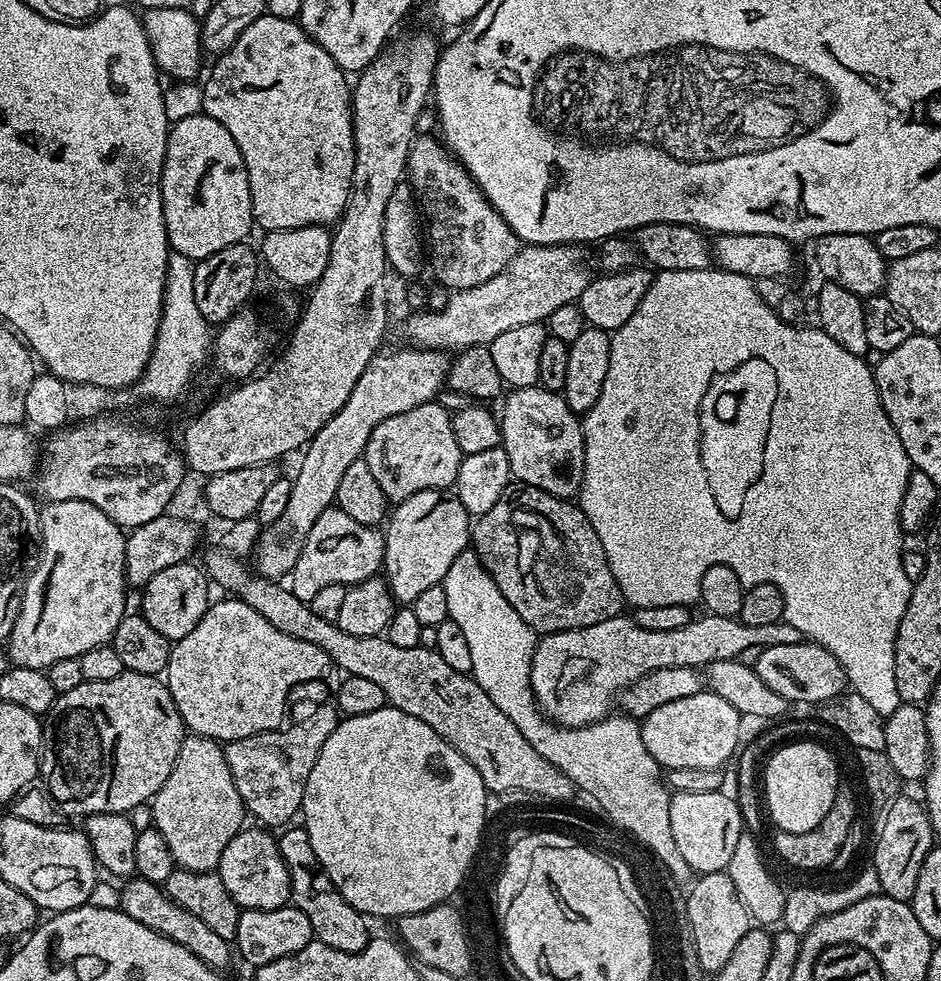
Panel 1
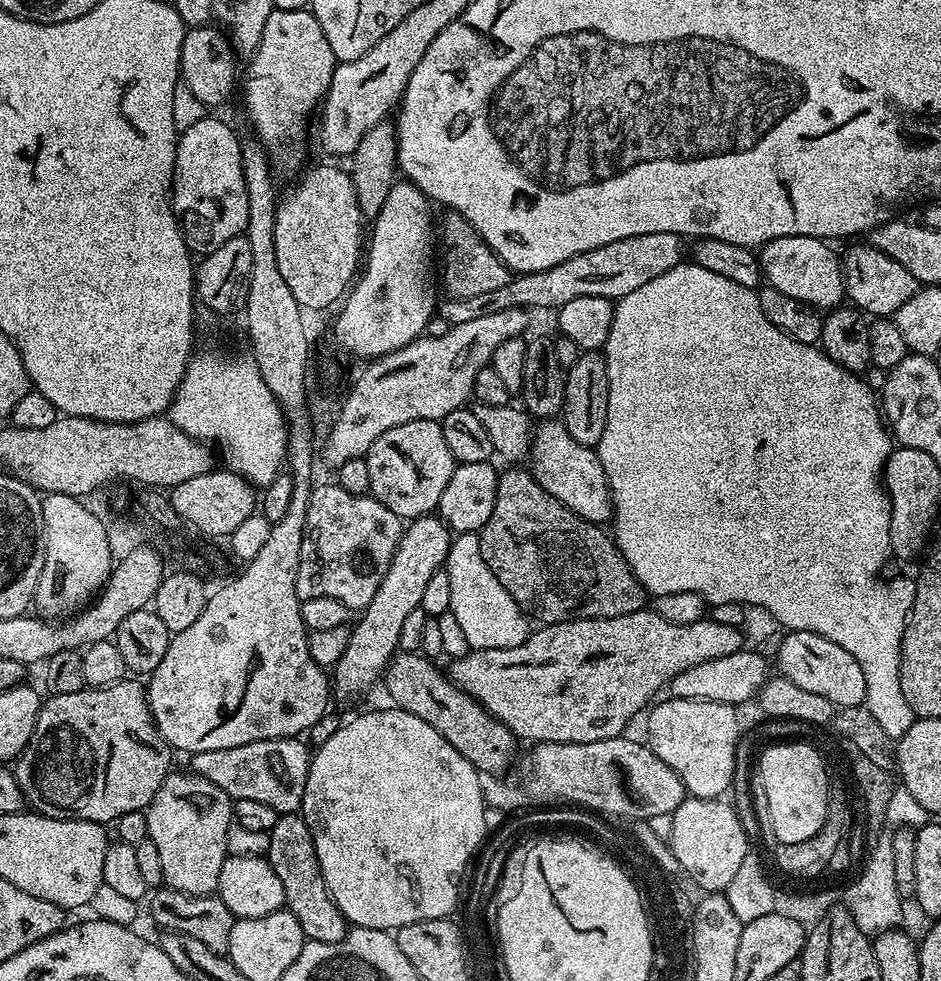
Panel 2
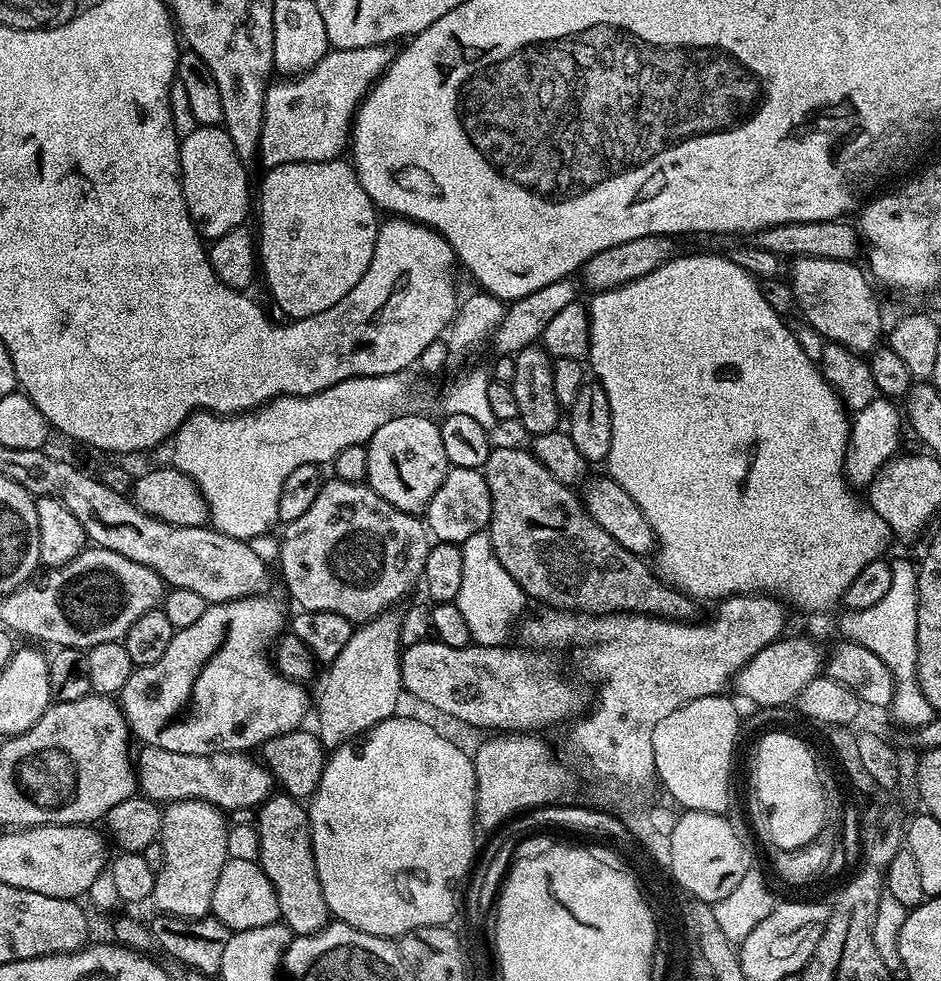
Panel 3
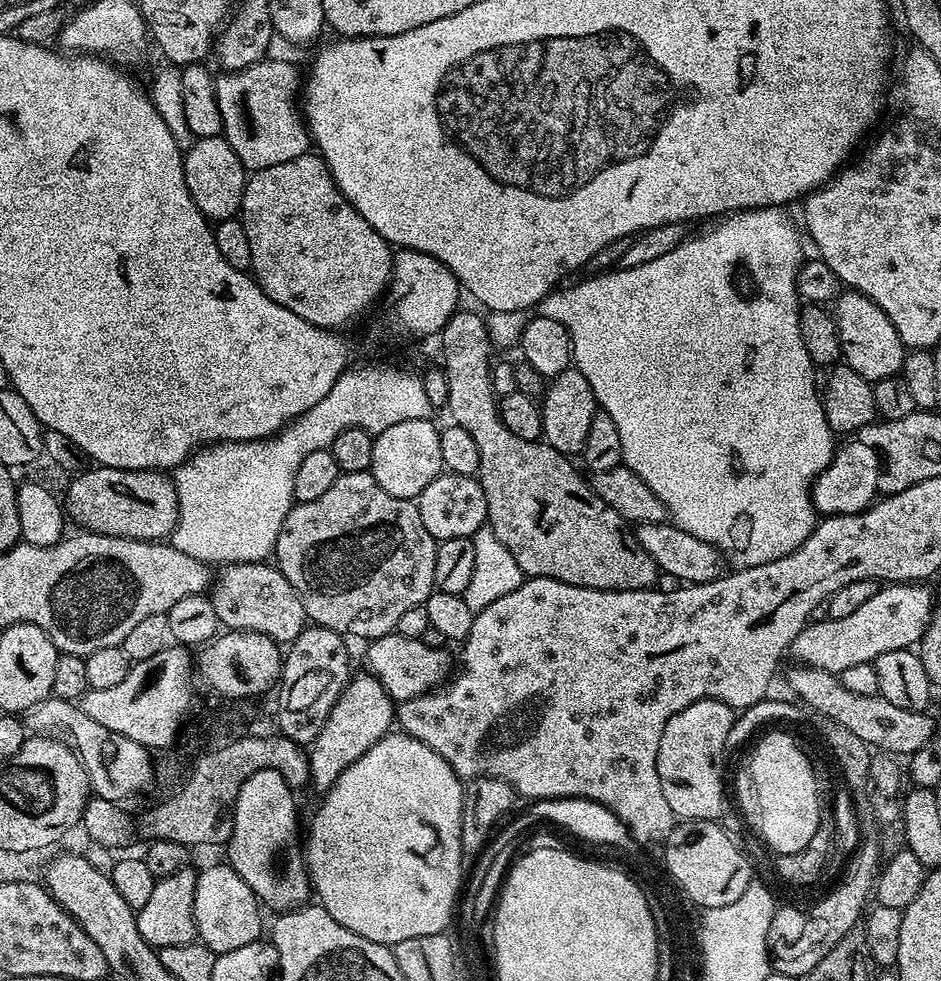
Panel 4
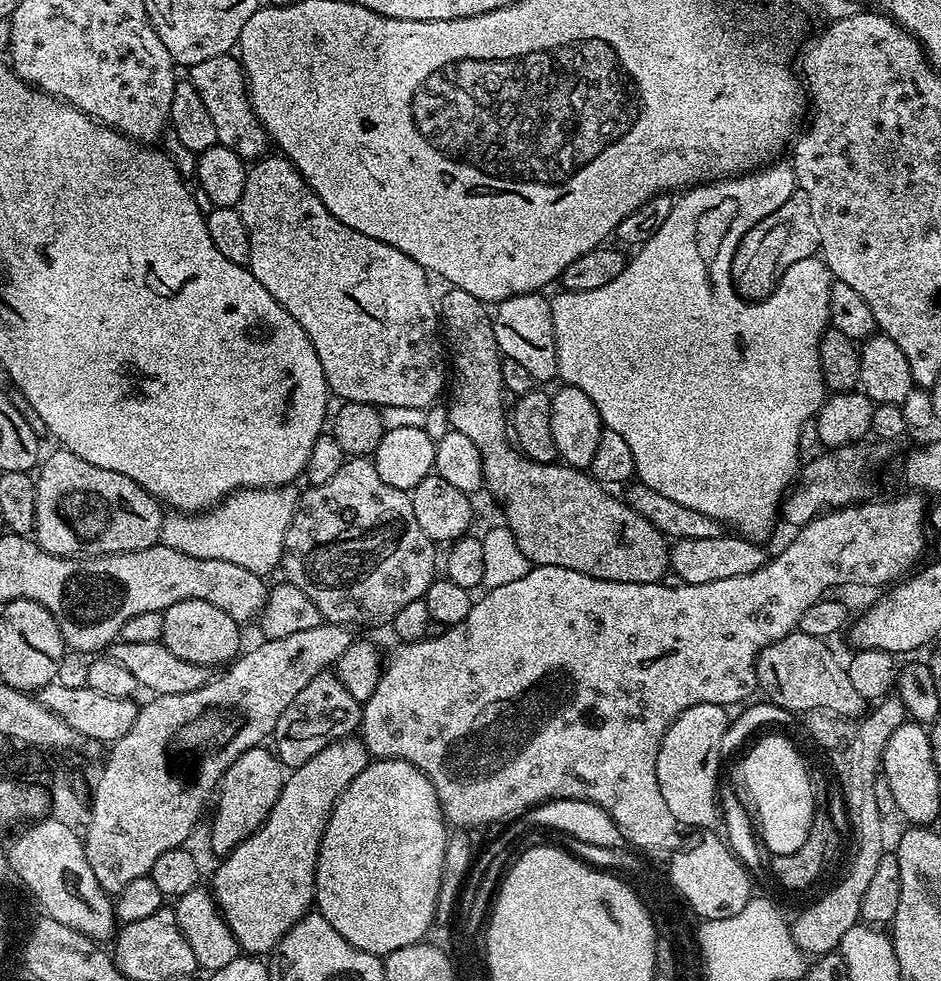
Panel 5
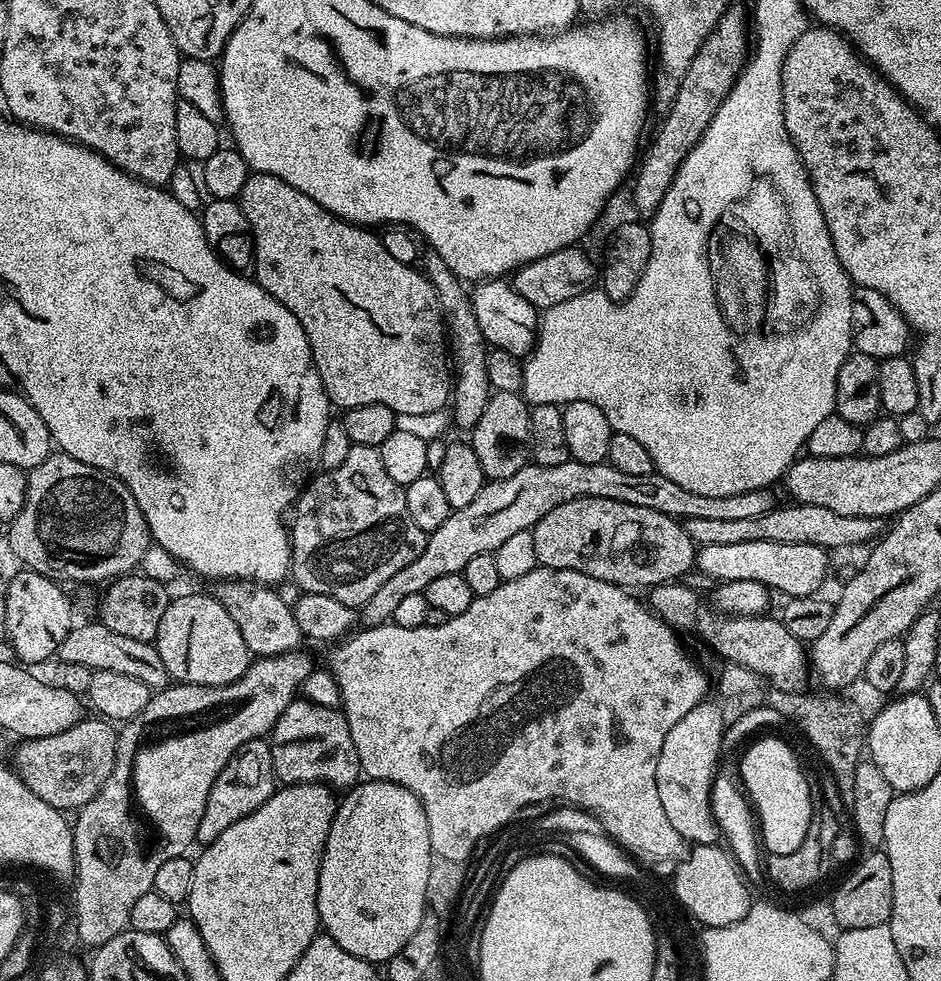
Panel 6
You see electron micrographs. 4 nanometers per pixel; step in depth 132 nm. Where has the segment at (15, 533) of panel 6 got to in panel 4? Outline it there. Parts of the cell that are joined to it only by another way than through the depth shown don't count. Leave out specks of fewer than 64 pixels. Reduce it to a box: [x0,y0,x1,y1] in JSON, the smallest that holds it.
[62,466,178,541]

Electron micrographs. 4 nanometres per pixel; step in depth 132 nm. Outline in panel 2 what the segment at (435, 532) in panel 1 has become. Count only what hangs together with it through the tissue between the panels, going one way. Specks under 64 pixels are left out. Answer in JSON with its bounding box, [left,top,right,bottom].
[335,514,453,700]

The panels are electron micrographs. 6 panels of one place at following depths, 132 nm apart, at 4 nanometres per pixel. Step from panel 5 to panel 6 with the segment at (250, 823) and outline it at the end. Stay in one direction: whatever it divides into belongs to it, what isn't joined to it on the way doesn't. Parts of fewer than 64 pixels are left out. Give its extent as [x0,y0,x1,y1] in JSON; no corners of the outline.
[196,739,278,846]

